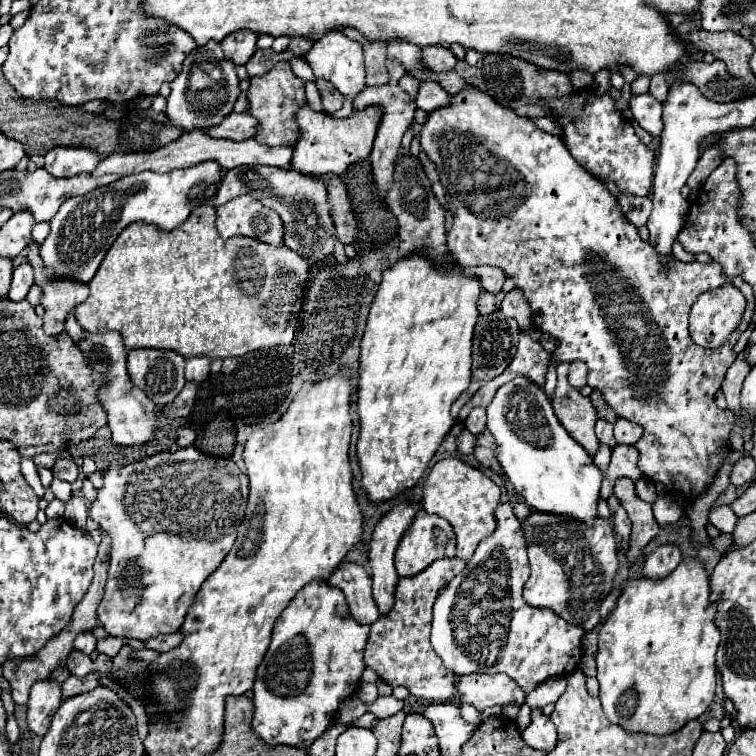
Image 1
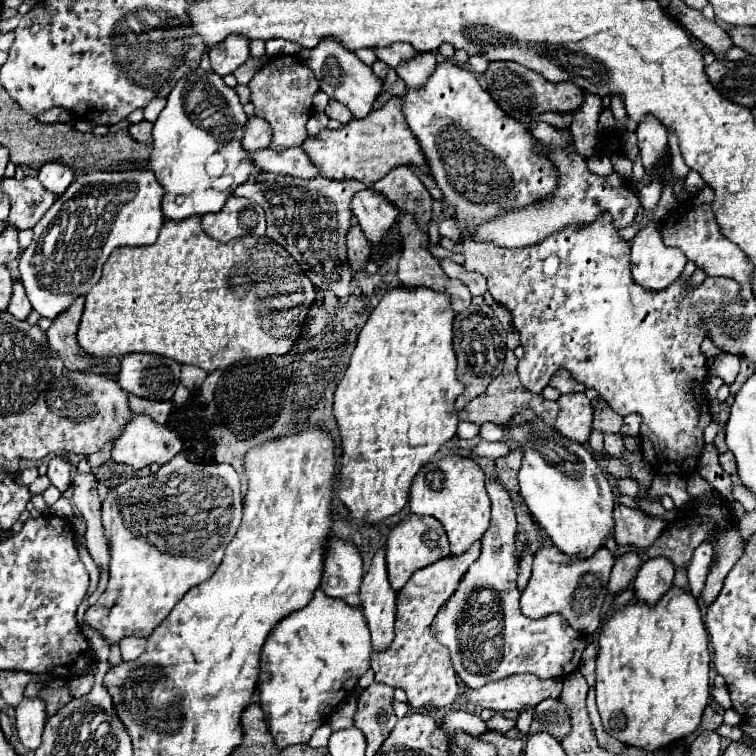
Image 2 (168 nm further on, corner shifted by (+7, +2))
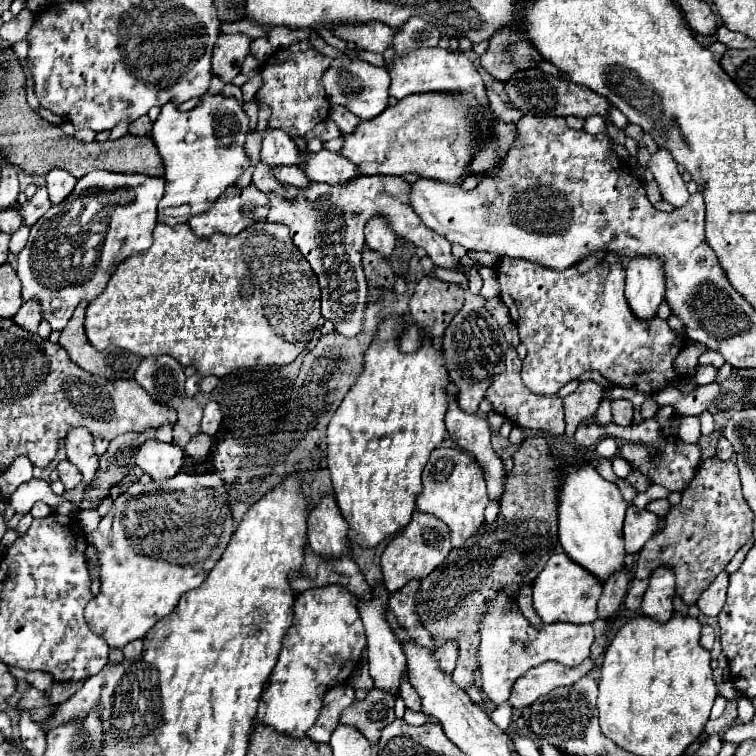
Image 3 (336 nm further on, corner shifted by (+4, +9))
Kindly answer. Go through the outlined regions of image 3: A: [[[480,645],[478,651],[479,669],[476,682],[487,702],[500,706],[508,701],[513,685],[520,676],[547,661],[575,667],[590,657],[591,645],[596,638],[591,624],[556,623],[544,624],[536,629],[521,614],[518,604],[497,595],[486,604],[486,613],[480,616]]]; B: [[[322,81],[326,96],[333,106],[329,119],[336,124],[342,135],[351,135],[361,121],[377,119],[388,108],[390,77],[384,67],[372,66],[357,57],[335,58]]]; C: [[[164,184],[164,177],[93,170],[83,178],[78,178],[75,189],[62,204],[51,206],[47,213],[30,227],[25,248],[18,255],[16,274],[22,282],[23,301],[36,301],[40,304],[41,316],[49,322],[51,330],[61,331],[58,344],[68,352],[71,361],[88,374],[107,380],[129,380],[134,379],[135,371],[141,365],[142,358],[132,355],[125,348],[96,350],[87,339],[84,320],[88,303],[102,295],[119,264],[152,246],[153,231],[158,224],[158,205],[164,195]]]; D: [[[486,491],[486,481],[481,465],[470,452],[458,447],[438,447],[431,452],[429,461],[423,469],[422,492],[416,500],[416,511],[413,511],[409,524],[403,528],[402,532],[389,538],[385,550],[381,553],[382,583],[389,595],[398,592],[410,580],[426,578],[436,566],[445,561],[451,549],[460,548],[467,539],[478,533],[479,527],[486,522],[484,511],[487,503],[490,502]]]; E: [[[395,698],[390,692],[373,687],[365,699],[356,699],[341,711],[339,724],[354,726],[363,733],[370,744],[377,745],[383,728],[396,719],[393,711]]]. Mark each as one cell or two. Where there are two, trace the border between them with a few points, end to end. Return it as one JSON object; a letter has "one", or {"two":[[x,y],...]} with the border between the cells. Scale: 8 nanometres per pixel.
{"A":"one","B":{"two":[[333,106],[340,104],[361,120]]},"C":{"two":[[87,303],[82,301],[74,309],[72,316],[62,331]]},"D":{"two":[[416,511],[435,515],[448,528],[450,543],[453,547]]},"E":"one"}

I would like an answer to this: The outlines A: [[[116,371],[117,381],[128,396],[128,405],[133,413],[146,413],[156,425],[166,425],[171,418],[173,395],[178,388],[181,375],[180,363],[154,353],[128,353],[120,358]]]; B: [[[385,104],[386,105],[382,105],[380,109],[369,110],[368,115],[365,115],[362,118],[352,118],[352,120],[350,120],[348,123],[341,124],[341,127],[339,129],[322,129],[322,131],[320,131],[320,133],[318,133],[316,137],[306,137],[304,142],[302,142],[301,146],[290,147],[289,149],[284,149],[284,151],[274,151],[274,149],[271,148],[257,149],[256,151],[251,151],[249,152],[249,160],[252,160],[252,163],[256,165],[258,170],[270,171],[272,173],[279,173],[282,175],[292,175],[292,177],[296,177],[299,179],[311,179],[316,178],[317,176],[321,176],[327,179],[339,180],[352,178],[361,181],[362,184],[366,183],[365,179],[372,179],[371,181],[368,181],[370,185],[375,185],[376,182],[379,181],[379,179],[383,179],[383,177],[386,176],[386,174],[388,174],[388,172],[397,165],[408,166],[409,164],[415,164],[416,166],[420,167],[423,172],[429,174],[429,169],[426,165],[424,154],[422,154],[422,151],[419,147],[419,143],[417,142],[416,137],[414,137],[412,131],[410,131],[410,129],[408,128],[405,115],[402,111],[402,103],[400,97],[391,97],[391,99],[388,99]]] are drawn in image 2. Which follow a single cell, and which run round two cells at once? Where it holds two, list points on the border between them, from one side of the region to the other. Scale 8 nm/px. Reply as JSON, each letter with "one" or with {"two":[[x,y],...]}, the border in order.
{"A":{"two":[[129,394],[136,394],[152,400],[172,398]]},"B":{"two":[[301,146],[303,153],[316,168],[319,175]]}}

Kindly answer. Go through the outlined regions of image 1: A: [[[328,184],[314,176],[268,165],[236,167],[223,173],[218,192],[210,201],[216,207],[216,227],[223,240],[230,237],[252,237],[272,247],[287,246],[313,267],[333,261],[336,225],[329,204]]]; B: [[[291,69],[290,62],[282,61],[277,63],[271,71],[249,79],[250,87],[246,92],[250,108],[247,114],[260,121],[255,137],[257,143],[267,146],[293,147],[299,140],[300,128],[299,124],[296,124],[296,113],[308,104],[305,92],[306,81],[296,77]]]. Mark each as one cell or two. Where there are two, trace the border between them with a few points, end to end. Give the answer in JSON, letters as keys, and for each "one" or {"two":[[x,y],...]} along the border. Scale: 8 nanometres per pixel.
{"A":{"two":[[216,208],[235,196],[249,194],[276,212],[282,223],[284,245]]},"B":"one"}

